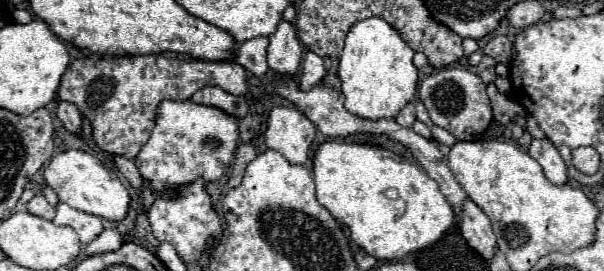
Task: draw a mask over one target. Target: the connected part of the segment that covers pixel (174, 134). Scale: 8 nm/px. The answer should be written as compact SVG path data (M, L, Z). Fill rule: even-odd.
M161 101L151 137L137 153L135 165L141 177L159 193L187 187L197 179L215 183L233 161L237 137L235 119L223 115L217 107L203 107L193 101Z

